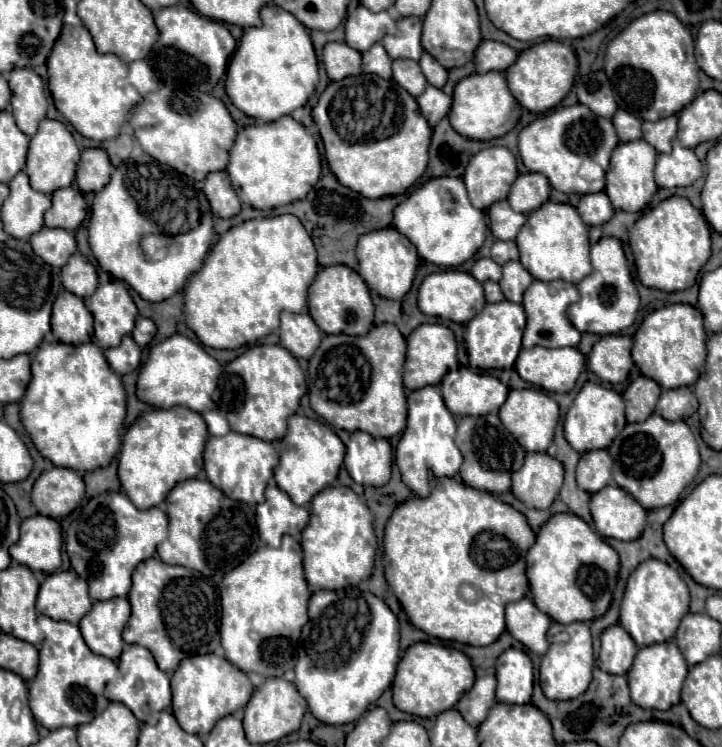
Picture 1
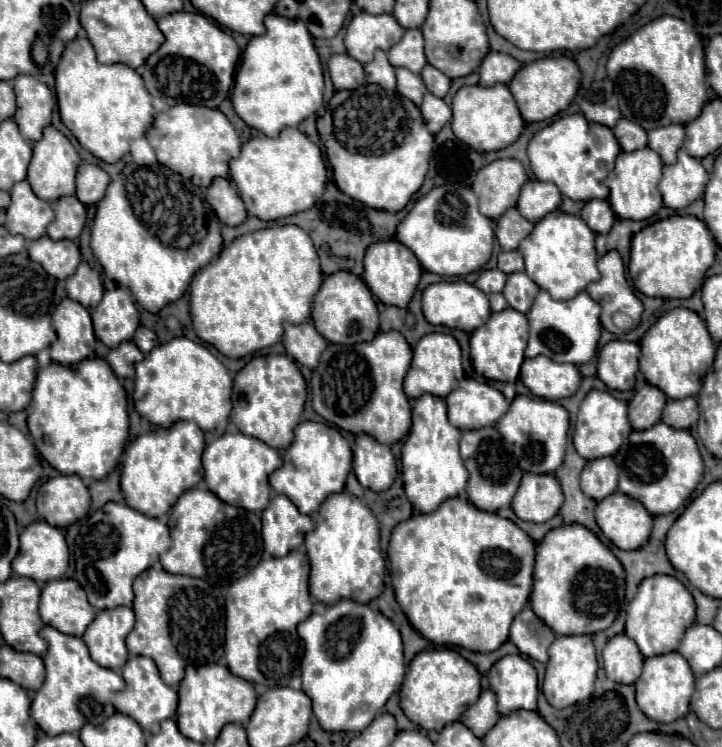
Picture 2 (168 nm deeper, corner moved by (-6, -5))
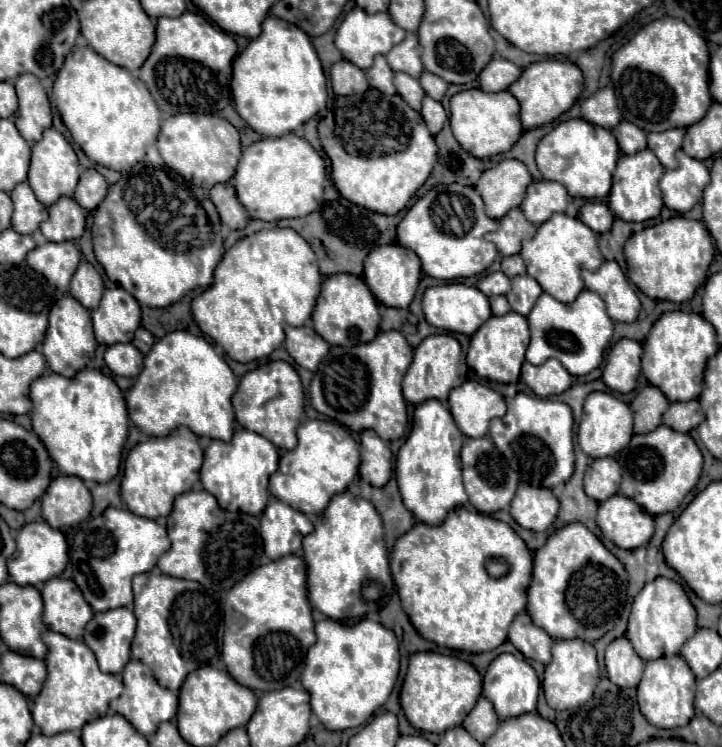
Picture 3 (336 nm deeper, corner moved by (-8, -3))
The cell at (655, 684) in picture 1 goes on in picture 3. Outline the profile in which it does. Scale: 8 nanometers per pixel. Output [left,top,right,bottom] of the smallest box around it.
[638,655,696,729]

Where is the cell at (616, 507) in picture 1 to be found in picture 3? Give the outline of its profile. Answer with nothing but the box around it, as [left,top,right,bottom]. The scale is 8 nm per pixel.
[596,495,654,549]

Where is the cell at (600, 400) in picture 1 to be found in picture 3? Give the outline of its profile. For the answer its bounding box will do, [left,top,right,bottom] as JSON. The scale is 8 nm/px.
[578,391,632,457]

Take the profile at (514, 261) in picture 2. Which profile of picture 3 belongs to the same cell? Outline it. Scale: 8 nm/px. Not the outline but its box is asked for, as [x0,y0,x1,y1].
[502,255,526,277]

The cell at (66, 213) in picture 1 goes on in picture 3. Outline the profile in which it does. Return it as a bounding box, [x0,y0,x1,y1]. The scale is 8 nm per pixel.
[40,197,86,241]

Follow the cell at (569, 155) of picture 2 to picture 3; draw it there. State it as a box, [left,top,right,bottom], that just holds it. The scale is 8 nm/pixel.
[536,119,620,199]

